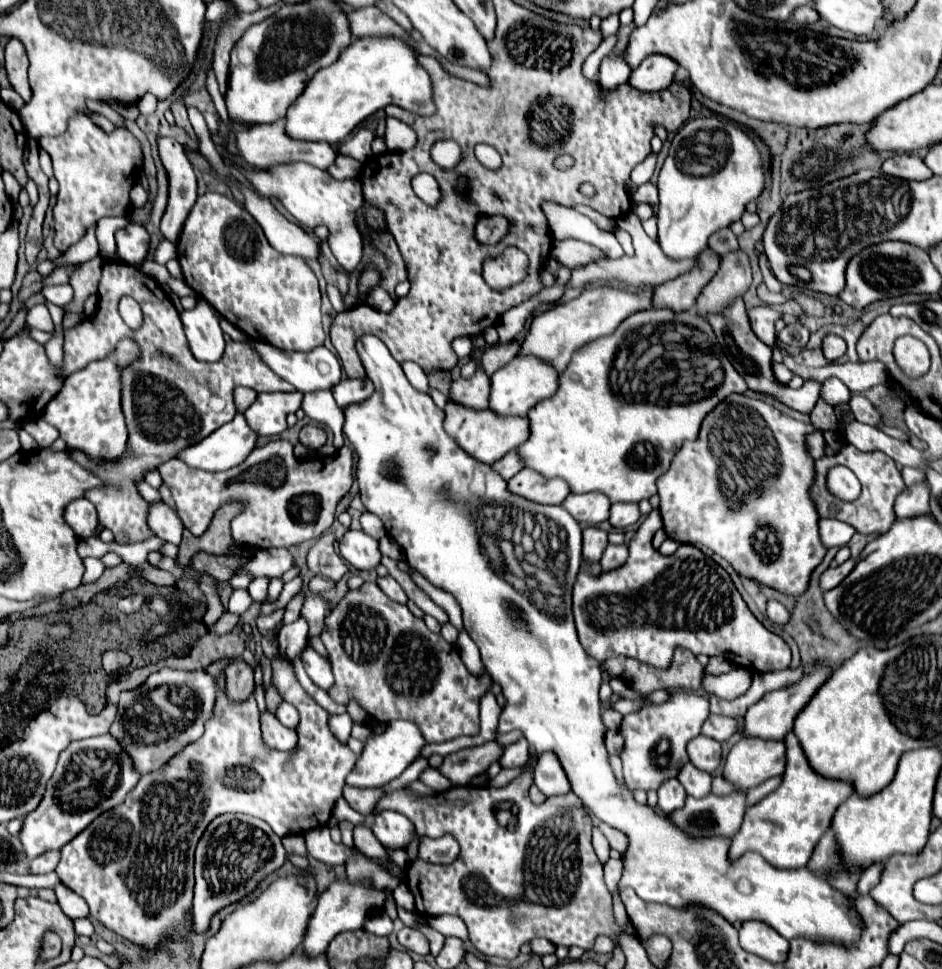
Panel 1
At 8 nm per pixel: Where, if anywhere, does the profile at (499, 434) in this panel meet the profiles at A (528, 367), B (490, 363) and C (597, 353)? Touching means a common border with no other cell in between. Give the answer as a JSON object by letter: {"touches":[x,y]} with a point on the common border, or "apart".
{"A":{"touches":[506,415]},"B":"apart","C":{"touches":[528,434]}}

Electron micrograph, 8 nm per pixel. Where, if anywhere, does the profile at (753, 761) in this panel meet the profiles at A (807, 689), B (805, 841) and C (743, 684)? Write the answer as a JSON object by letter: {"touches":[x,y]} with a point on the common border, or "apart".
{"A":{"touches":[763,739]},"B":{"touches":[785,757]},"C":"apart"}

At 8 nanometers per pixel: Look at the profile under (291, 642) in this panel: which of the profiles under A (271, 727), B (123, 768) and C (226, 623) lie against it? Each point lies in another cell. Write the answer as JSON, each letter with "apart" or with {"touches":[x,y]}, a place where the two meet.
{"A":"apart","B":"apart","C":"apart"}

